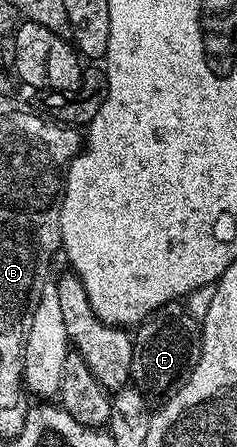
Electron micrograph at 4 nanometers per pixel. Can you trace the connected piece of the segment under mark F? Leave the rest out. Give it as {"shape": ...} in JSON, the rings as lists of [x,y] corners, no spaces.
{"shape":[[[169,307],[160,316],[146,318],[136,327],[132,340],[131,382],[146,396],[168,395],[192,374],[201,355],[201,342],[193,322],[177,312],[176,307]]]}

